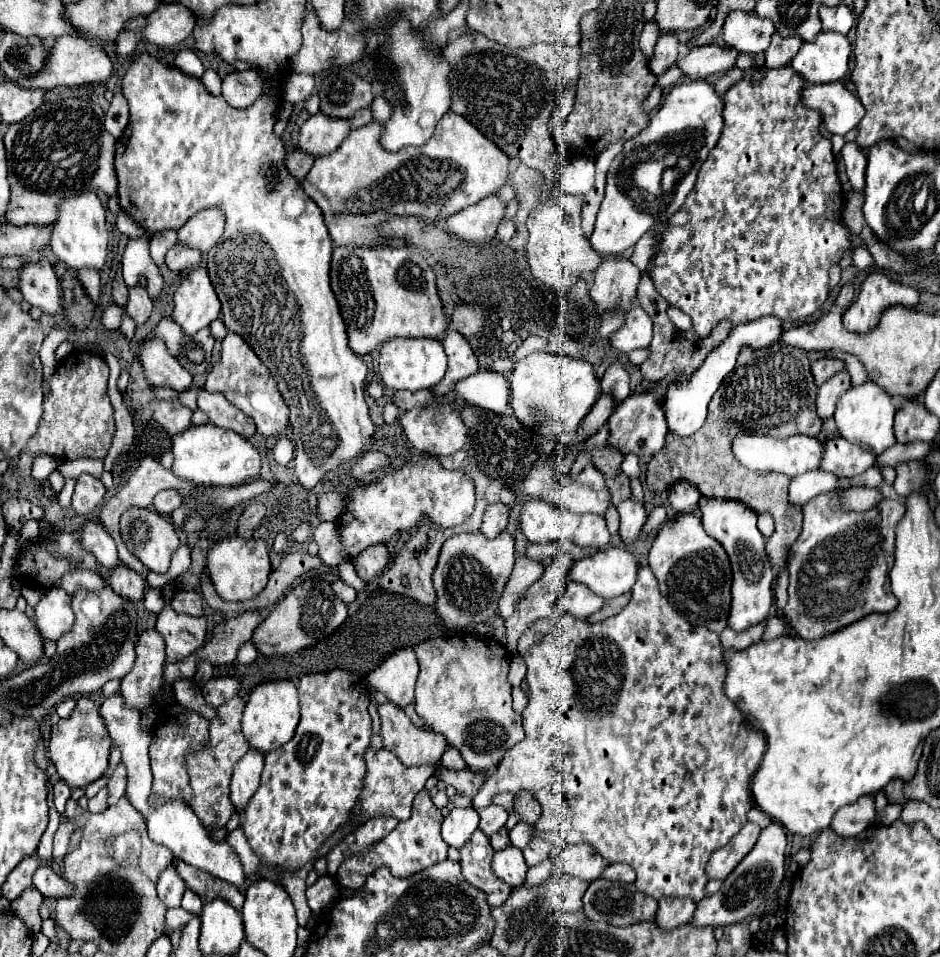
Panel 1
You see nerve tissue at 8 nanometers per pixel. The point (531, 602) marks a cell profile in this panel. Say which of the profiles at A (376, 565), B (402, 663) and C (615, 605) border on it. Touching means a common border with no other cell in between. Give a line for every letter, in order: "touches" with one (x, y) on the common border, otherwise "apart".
A: apart
B: apart
C: apart

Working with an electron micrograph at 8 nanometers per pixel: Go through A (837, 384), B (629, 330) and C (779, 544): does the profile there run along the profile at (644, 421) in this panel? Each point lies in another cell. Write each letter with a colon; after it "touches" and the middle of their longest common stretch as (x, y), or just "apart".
A: apart
B: apart
C: touches (663, 446)

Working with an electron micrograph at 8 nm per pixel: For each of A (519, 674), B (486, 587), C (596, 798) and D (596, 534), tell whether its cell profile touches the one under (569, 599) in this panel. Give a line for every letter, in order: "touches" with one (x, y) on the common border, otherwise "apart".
A: apart
B: apart
C: touches (573, 615)
D: apart

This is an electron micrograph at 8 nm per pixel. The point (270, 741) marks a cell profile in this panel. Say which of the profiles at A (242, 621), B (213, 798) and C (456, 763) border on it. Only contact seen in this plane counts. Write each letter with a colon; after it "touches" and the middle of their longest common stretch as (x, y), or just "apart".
A: apart
B: touches (241, 728)
C: apart

